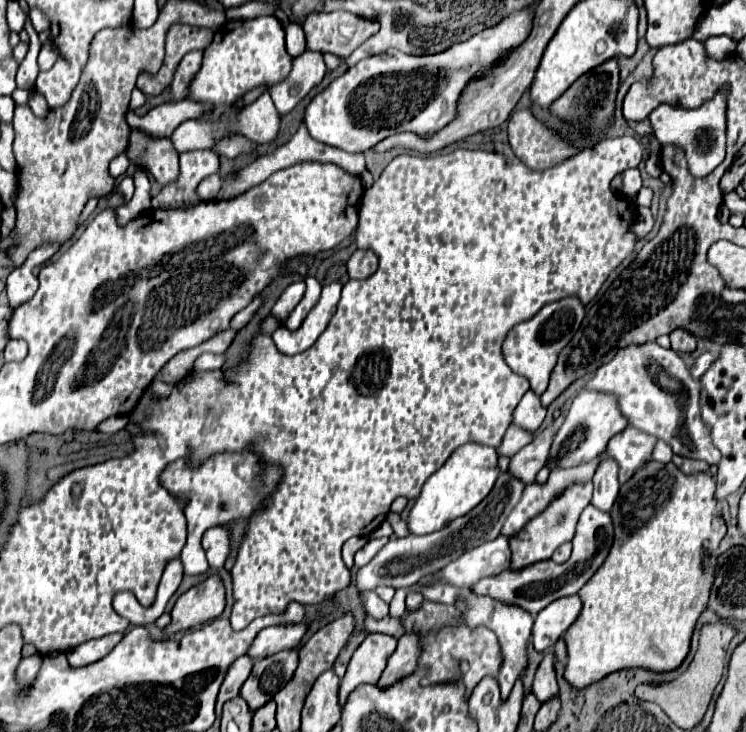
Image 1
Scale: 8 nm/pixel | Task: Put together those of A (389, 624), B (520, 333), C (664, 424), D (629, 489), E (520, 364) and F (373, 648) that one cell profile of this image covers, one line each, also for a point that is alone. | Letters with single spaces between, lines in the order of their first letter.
A
B E
C
D
F

